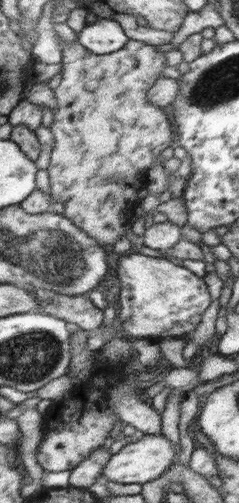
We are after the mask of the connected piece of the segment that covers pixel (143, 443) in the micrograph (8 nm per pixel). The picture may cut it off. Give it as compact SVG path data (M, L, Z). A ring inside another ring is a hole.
M143 435L137 441L126 444L111 457L104 469L104 479L114 483L126 483L126 485L128 483L142 485L160 477L164 470L168 470L167 468L172 464L172 457L174 457L174 449L164 435Z

